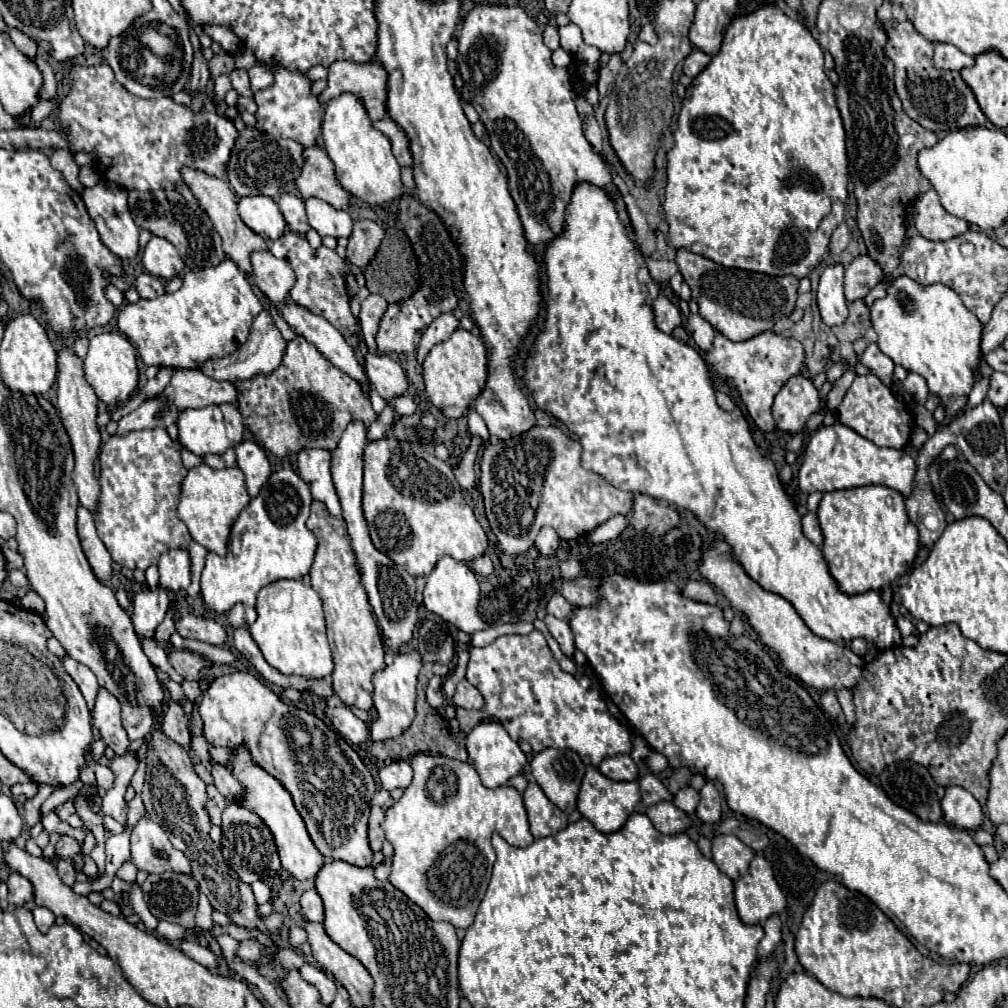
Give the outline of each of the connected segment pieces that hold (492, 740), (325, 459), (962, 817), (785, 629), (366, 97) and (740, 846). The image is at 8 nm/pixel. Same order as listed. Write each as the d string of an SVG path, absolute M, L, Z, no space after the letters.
M478 724L468 736L466 736L466 750L468 756L476 768L476 772L482 778L482 784L486 788L498 788L504 786L512 776L518 776L524 772L524 764L526 764L526 756L520 750L518 742L514 742L508 732L500 726L500 724Z
M304 448L298 452L298 474L300 478L310 484L312 498L326 504L332 516L340 516L340 502L330 478L330 452Z
M960 786L946 788L942 798L942 812L946 824L962 830L976 830L984 824L984 812L980 802Z
M716 540L714 546L710 548L710 552L706 552L702 556L700 572L706 580L710 580L710 584L714 584L718 590L722 590L722 594L730 600L732 608L742 610L748 616L752 628L760 634L762 644L766 648L778 652L782 664L788 668L788 672L792 676L796 676L804 684L810 684L818 690L838 690L838 688L854 688L856 686L864 660L860 656L856 656L852 650L848 650L846 646L828 642L826 638L816 636L804 624L804 620L798 616L798 612L794 610L794 606L790 602L786 602L778 594L762 590L752 578L746 576L746 572L732 558L730 548L724 542Z
M334 62L332 68L328 68L328 86L318 96L318 100L320 104L326 104L346 92L360 98L360 102L368 110L368 118L386 118L386 72L376 62Z
M718 834L712 840L712 860L732 880L742 878L748 872L752 856L754 852L734 834Z

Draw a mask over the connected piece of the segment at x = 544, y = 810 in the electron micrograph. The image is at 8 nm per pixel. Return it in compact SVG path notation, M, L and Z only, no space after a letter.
M530 780L528 788L524 790L524 806L528 812L528 822L530 822L530 832L534 838L544 838L554 834L554 830L548 826L548 822L552 820L552 816L558 816L562 822L566 820L566 816L544 796L542 788Z

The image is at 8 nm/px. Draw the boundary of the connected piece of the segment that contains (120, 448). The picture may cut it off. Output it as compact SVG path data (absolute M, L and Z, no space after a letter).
M156 428L156 430L132 431L125 436L113 435L100 448L98 462L100 462L100 476L98 476L100 498L94 512L94 522L98 536L108 548L114 562L132 570L134 568L146 570L148 566L156 564L162 552L170 548L188 548L192 538L188 534L188 528L176 514L180 486L188 470L182 466L180 460L180 444L170 440L166 430Z

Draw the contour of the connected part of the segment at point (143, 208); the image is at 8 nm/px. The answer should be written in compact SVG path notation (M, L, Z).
M132 190L128 194L128 206L130 206L132 220L136 222L138 228L144 228L144 230L152 232L154 236L168 238L168 242L172 242L178 248L186 268L202 270L202 268L218 266L220 262L226 260L218 232L214 230L208 214L196 202L188 202L184 196L176 194L174 204L170 204L170 208L168 208L168 198L166 198L164 190L162 192Z

